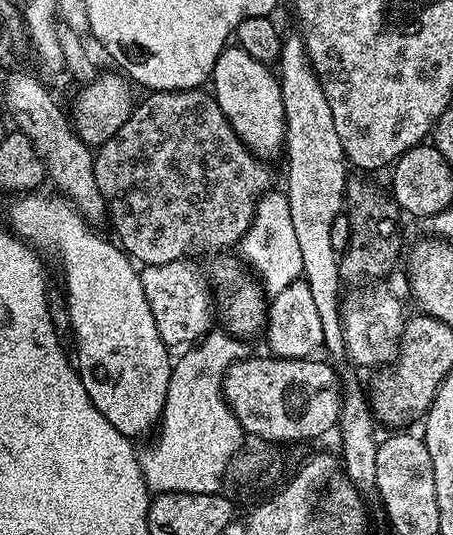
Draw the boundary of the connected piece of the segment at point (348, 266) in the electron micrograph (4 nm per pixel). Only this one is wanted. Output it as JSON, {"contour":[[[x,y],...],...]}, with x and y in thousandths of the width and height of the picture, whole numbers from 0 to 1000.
{"contour":[[[788,321],[764,331],[759,398],[770,402],[775,441],[748,482],[753,523],[762,531],[823,531],[850,523],[885,475],[885,437],[876,432],[881,387],[861,357],[830,340],[830,331]]]}

